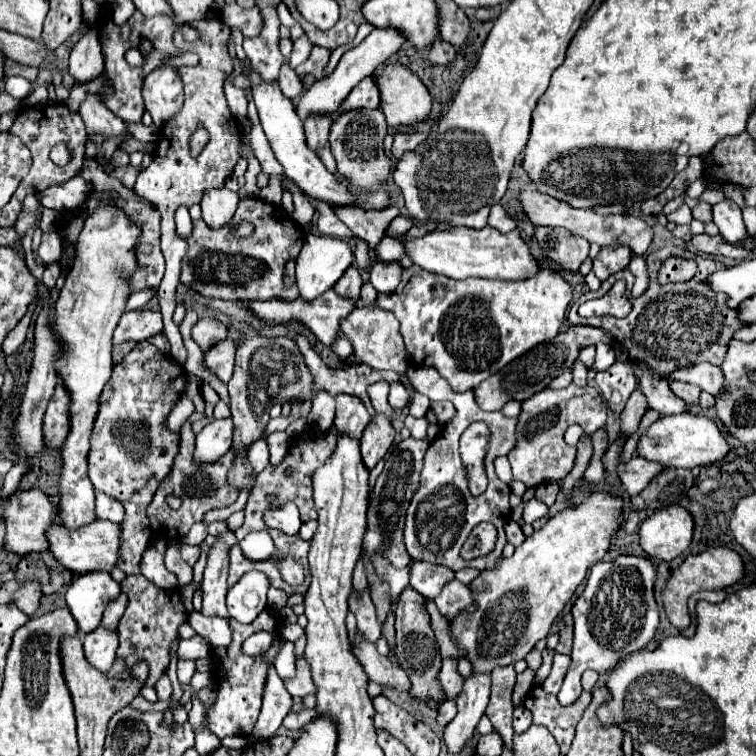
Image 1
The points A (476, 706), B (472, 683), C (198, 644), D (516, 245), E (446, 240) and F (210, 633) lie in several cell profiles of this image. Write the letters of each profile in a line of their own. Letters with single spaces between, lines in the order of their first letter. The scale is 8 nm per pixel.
A B
C
D E
F

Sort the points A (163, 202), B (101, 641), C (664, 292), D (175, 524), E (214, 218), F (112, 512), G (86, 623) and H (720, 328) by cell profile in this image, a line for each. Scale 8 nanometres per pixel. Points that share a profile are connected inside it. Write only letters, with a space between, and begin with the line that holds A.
A
B
C H
D
E
F
G

